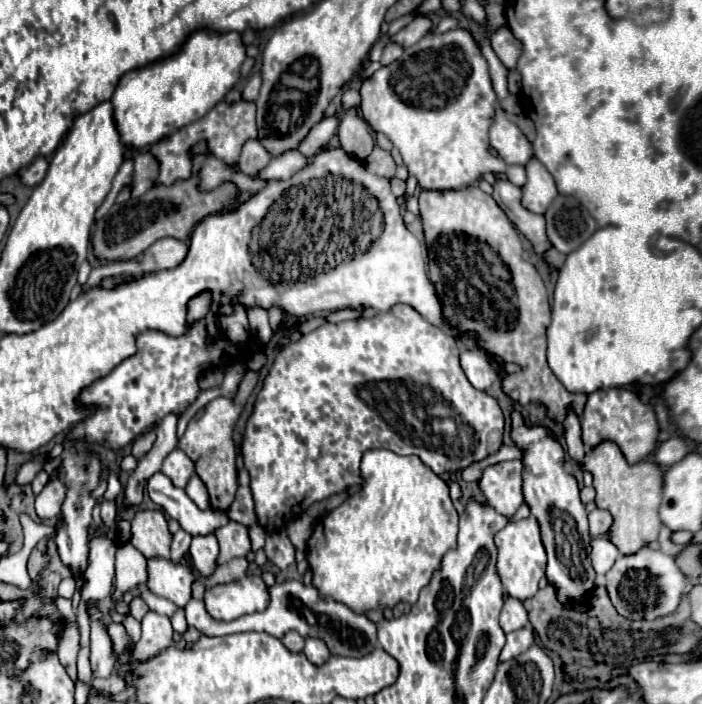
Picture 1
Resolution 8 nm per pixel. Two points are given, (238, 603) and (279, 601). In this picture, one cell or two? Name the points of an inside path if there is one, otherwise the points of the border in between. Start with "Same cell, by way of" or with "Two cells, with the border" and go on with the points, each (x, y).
Two cells, with the border (203, 600), (210, 617), (213, 617), (216, 621), (230, 622), (244, 615), (265, 611), (270, 604), (269, 587)

